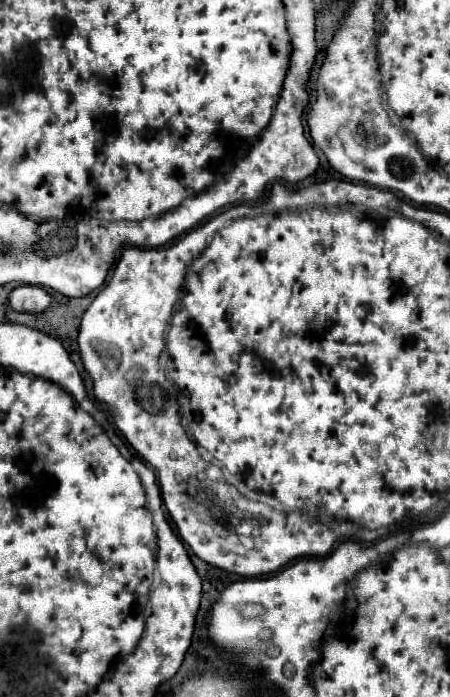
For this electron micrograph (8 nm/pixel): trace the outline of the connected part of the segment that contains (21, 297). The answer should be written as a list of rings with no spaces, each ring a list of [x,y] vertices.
[[[17,286],[9,292],[11,308],[17,312],[43,312],[51,304],[51,296],[39,286]]]

